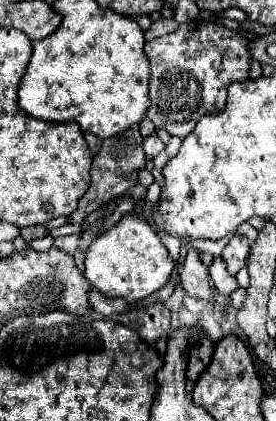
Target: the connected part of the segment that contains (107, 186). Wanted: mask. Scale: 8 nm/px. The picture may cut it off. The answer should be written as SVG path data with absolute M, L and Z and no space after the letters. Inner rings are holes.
M133 125L131 129L115 135L115 137L109 137L103 141L103 147L101 151L97 153L97 157L93 157L93 165L91 165L91 185L87 189L87 193L83 195L83 199L79 201L79 207L73 215L69 215L69 221L71 223L83 223L83 219L101 209L105 203L109 203L113 197L119 197L123 195L129 187L137 185L137 175L139 171L145 167L147 159L145 159L145 151L141 149L143 145L143 137L139 133L139 125Z

